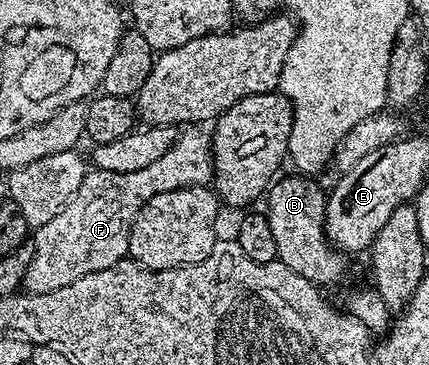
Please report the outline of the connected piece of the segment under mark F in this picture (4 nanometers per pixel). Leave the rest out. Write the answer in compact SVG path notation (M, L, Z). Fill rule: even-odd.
M196 122L181 132L184 133L174 148L158 160L149 159L142 170L129 173L89 171L67 206L54 214L50 222L35 229L30 240L32 257L28 260L23 283L31 295L70 286L70 282L78 282L78 278L86 278L86 274L121 263L128 256L128 239L134 218L154 194L204 186L213 179L212 128L207 123Z

